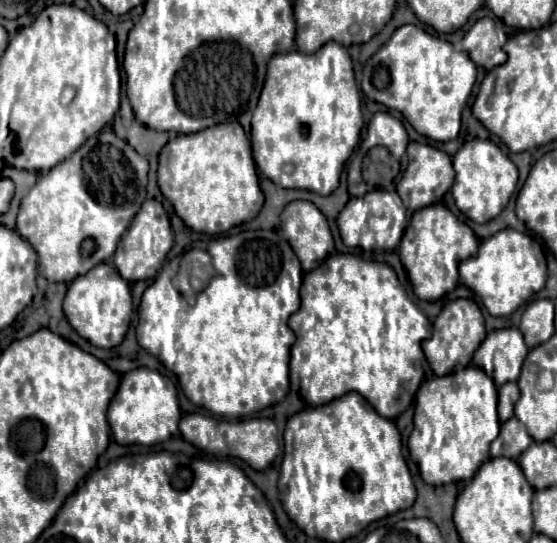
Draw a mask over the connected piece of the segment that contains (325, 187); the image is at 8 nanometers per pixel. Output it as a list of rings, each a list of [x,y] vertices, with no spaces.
[[[326,42],[316,54],[294,50],[270,58],[264,90],[252,114],[250,142],[258,170],[276,186],[332,194],[362,126],[352,60],[342,44]]]

